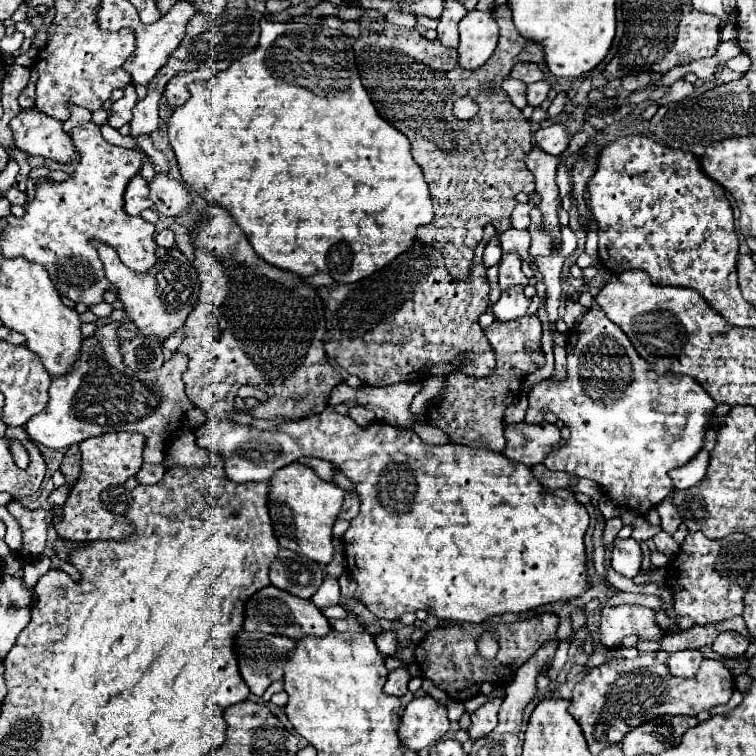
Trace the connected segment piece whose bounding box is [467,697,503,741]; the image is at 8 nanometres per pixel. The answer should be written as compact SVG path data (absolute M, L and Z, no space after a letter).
M495 697L495 699L489 699L485 705L481 705L473 715L471 715L471 727L467 729L469 737L473 741L489 735L495 725L497 725L497 713L499 713L499 707L501 707L503 699L501 697Z

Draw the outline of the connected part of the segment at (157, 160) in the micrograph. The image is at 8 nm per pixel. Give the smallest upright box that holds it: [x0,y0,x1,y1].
[137,137,169,173]

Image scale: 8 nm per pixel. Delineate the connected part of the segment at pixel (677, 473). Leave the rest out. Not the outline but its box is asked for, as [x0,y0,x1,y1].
[669,449,709,489]

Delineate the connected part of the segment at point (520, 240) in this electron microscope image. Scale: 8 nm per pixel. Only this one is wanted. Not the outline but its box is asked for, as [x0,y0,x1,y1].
[497,229,531,259]

